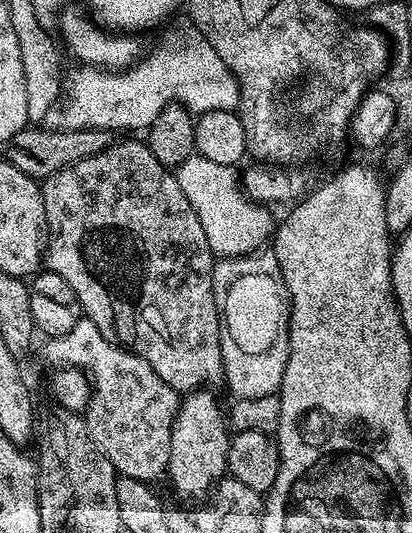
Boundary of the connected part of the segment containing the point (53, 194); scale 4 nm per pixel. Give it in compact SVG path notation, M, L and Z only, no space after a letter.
M128 137L125 143L113 142L111 147L107 147L102 153L94 157L86 157L58 173L48 176L43 180L40 192L44 202L44 225L46 228L46 250L42 260L43 266L49 271L58 273L70 289L74 289L74 297L78 297L83 318L94 321L98 325L98 333L109 337L124 335L128 338L127 346L166 385L170 385L177 393L187 393L189 391L199 391L201 389L216 389L224 383L224 356L226 348L220 344L222 339L222 320L220 317L220 306L216 304L216 294L212 284L212 269L214 266L214 256L210 245L206 241L206 232L202 230L202 221L198 221L198 213L194 213L194 205L186 201L186 193L182 193L182 185L178 185L175 174L169 168L164 167L154 153L150 153L147 142L138 140L136 137Z

